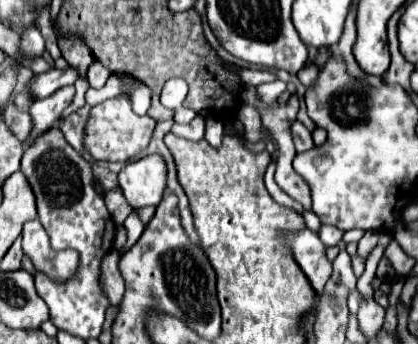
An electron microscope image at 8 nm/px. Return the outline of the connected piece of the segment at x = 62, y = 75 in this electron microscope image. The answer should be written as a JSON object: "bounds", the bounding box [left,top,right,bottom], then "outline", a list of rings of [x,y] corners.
{"bounds":[27,66,79,100],"outline":[[[69,66],[65,70],[53,68],[45,74],[39,74],[33,78],[33,82],[29,82],[27,90],[35,96],[35,100],[43,98],[43,96],[51,96],[53,92],[57,92],[59,88],[67,86],[67,84],[75,84],[75,80],[79,78],[79,70]]]}

